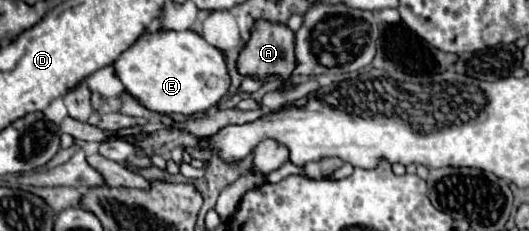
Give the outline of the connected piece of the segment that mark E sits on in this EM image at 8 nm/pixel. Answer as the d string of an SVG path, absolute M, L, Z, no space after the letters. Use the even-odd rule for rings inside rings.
M155 32L141 36L129 50L125 50L113 64L117 78L127 92L143 106L161 114L191 116L215 106L229 90L229 72L225 56L215 46L207 44L197 32ZM217 76L217 88L209 88L207 80Z

